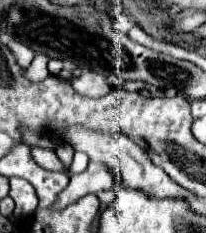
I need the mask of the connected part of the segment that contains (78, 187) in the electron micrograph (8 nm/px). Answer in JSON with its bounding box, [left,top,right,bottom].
[53,163,115,211]

